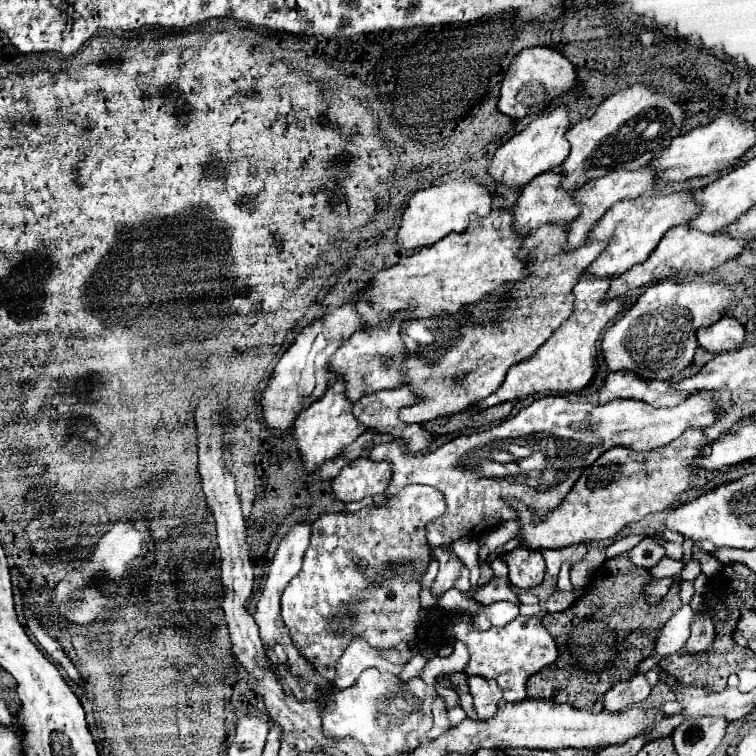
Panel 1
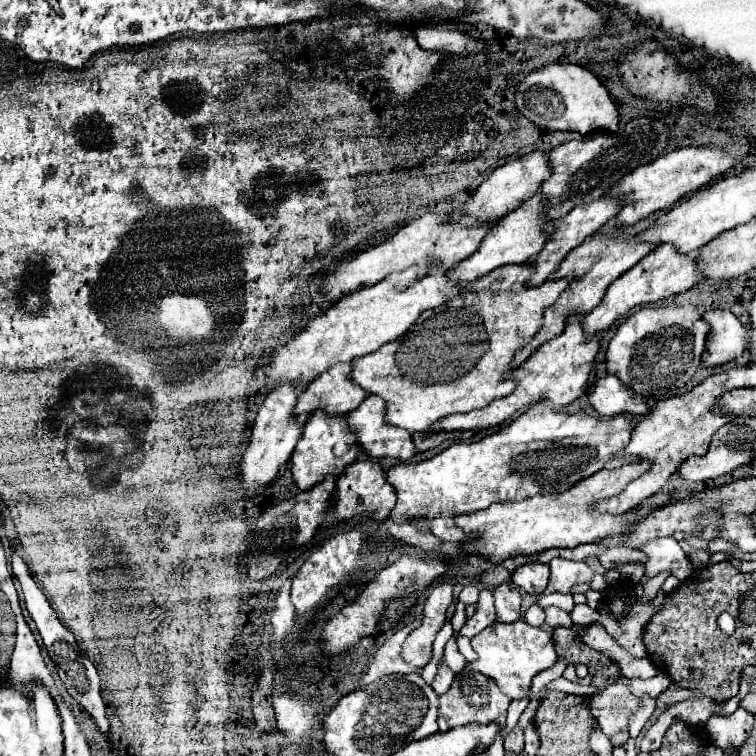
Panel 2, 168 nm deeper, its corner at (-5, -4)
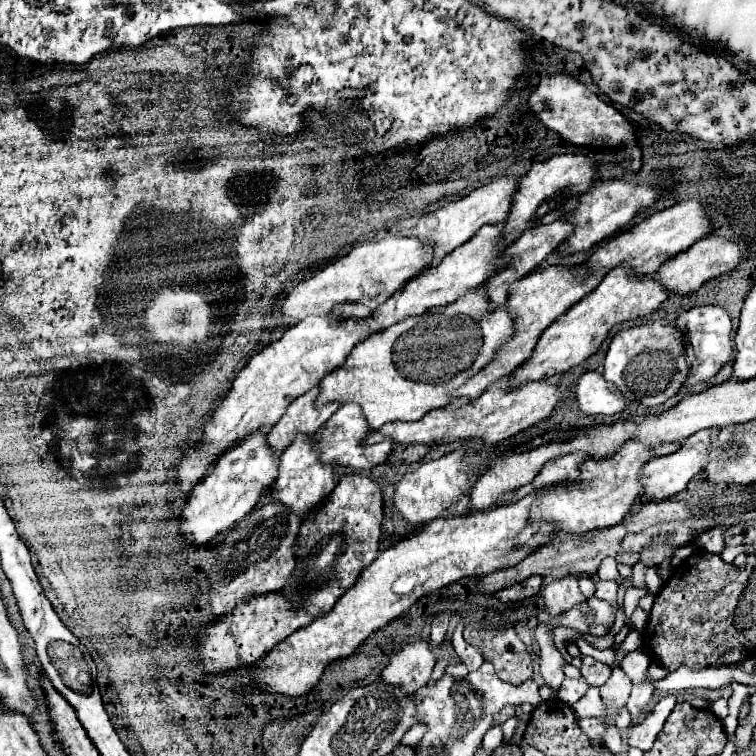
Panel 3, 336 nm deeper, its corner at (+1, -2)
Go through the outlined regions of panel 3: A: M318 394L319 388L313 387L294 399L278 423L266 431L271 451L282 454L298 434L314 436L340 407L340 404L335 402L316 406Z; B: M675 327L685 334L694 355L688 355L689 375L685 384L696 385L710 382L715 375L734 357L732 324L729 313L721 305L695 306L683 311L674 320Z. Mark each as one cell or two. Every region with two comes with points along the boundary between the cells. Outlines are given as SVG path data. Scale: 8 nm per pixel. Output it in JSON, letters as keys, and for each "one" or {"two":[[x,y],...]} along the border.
{"A":"one","B":"one"}

